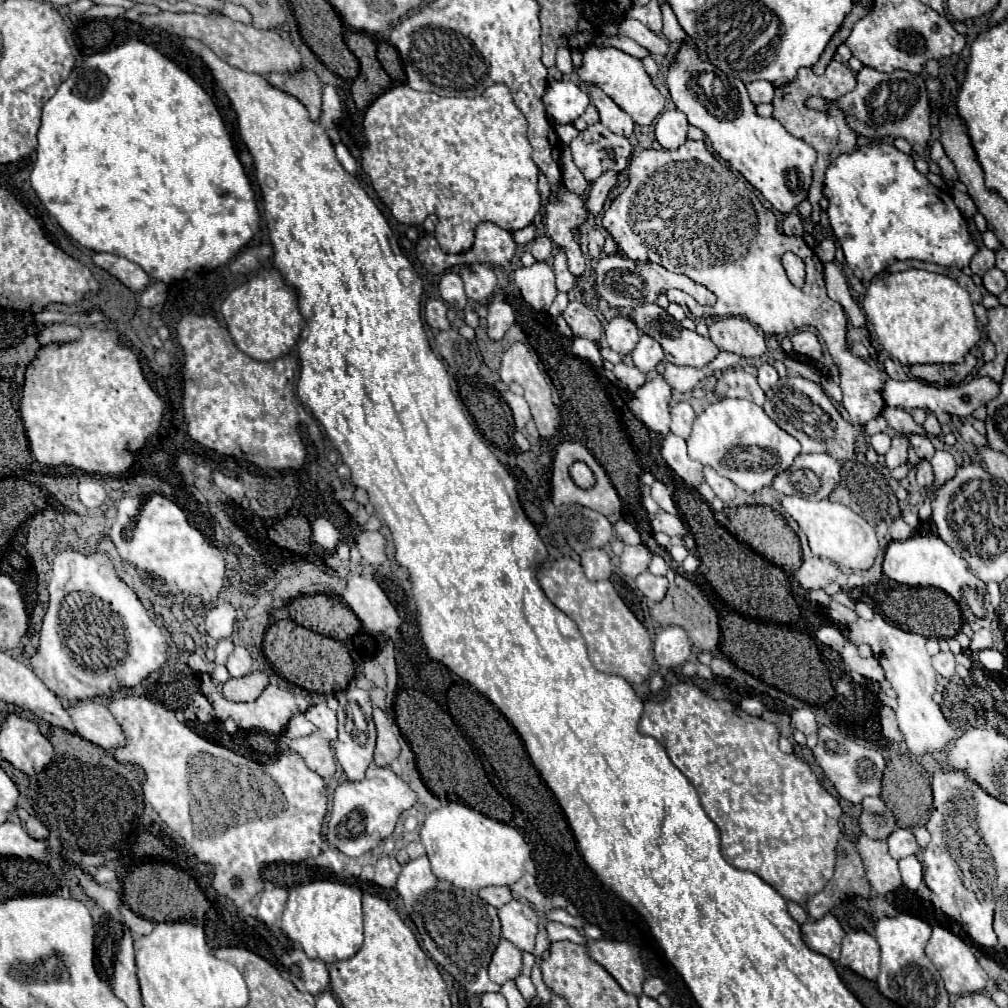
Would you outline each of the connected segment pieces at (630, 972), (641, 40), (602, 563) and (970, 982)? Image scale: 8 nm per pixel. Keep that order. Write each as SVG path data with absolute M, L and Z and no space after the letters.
M588 940L588 954L616 978L624 992L642 996L646 970L638 946L628 940Z
M626 18L626 20L618 26L618 30L620 30L620 34L624 34L624 36L636 40L640 46L648 48L652 54L664 56L666 50L668 50L668 44L666 44L658 34L650 32L650 30L648 30L642 22L638 22L638 20Z
M590 548L580 554L580 564L588 580L606 580L612 574L610 556L602 548Z
M941 926L932 927L926 956L938 966L950 994L972 994L986 988L988 974L982 970L968 944Z

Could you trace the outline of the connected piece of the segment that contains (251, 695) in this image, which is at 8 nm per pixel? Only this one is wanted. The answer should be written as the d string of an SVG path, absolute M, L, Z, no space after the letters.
M250 672L248 676L242 678L230 678L224 684L222 694L230 702L252 702L262 694L266 686L268 686L268 674Z

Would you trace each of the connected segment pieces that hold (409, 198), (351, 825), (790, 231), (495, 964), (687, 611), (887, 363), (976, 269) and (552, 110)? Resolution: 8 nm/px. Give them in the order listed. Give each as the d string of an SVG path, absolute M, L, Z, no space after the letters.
M494 84L490 88L484 90L484 94L476 96L476 98L444 98L438 96L434 92L418 92L412 90L410 86L394 86L390 90L386 90L380 98L376 98L370 108L364 114L364 136L368 138L368 148L372 148L374 152L362 152L362 170L372 178L372 186L378 192L380 200L392 210L394 218L398 222L404 224L422 224L426 220L428 214L438 216L438 224L434 231L434 236L440 245L440 248L448 254L458 254L472 247L474 242L474 228L480 222L494 222L500 228L508 230L508 232L516 232L522 230L526 226L532 224L538 208L540 208L540 194L538 194L538 177L540 171L534 162L532 162L532 146L526 138L526 130L528 130L528 122L524 118L524 114L516 108L516 104L512 102L512 94L504 84Z
M370 764L366 778L360 784L342 782L332 800L332 812L326 826L326 840L346 856L362 856L376 848L384 838L394 832L400 814L416 804L416 792L390 768Z
M798 212L786 214L786 218L784 218L784 222L782 222L782 228L784 228L784 234L786 234L786 236L802 236L802 234L804 234L802 218L800 218Z
M502 938L492 956L488 972L490 972L490 980L496 984L514 980L522 972L522 952L512 942Z
M676 576L674 584L666 592L666 598L662 602L654 604L650 614L662 626L680 626L680 628L684 628L696 648L708 650L708 652L716 652L718 650L718 642L720 642L718 614L716 614L714 606L710 604L710 600L702 594L702 590L698 586L694 586L694 584L690 584L686 578Z
M890 358L884 360L884 370L886 370L886 374L888 374L892 380L906 380L906 378L908 378L906 372L904 372L900 366L896 366Z
M978 246L978 252L974 254L974 258L972 258L972 262L970 262L970 270L972 270L972 274L978 274L978 276L982 276L986 270L990 270L992 266L994 266L994 252L992 250L988 250L986 246Z
M554 80L544 92L544 106L554 124L572 124L588 104L588 94L570 80Z

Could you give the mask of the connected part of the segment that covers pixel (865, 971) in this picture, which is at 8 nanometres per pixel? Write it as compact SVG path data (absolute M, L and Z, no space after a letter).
M851 930L842 940L840 964L852 968L868 980L876 980L880 966L880 948L874 936L864 930Z

